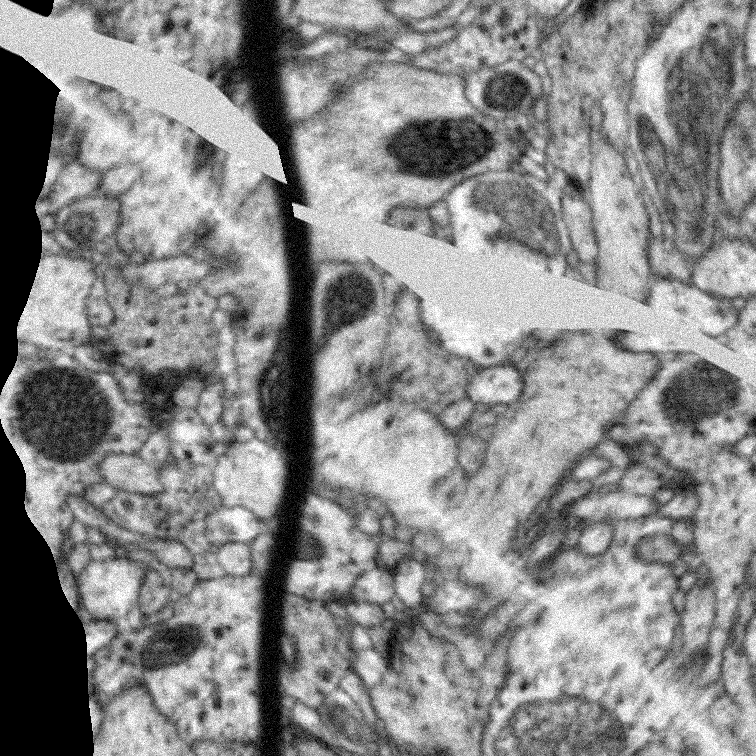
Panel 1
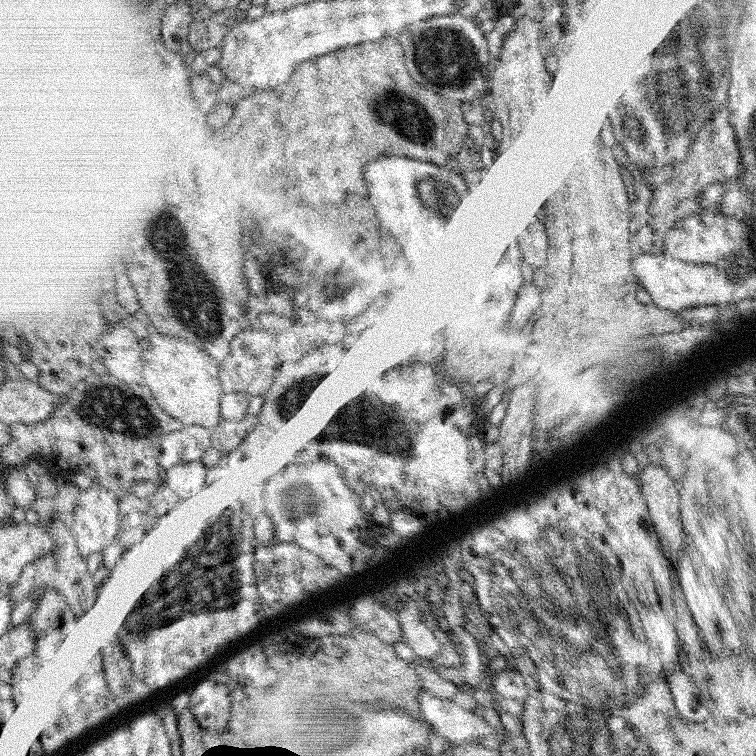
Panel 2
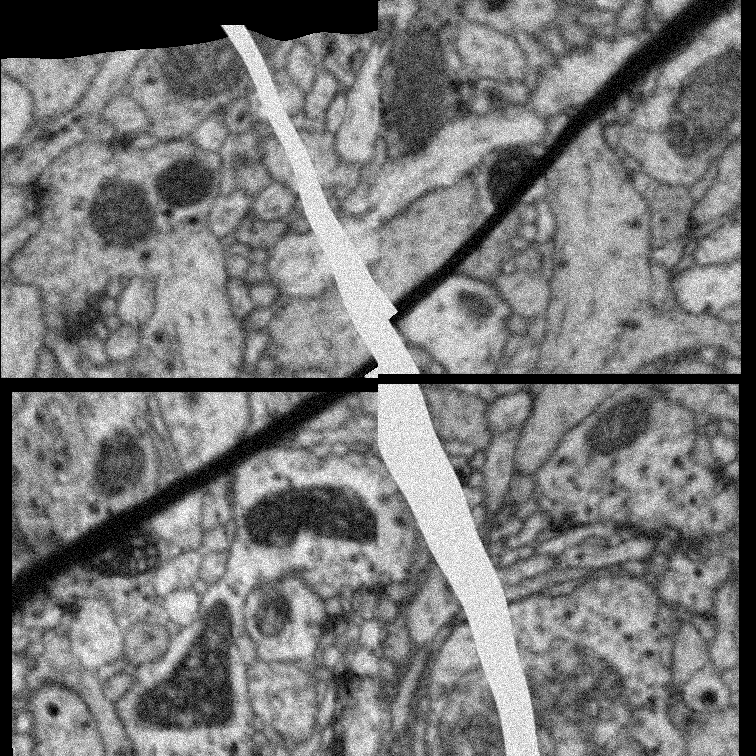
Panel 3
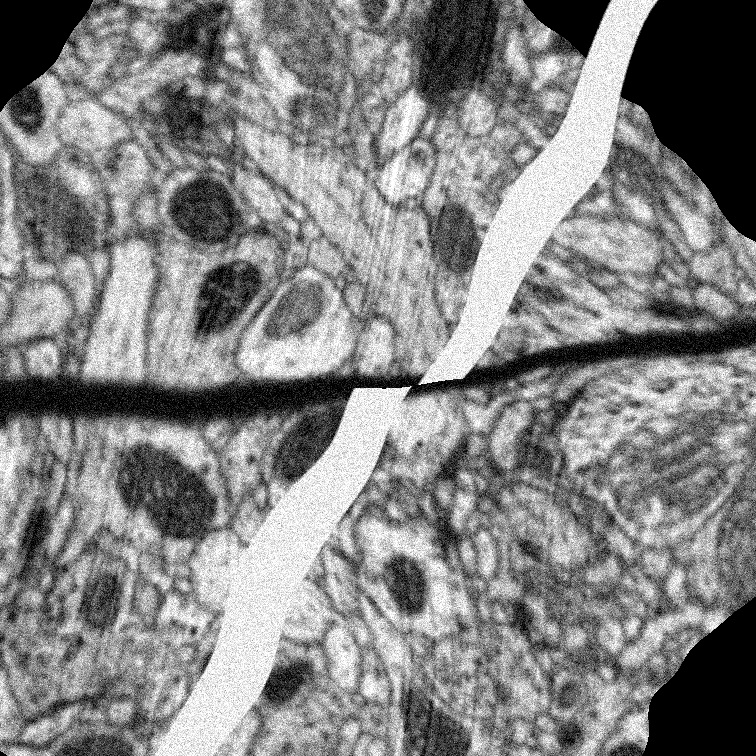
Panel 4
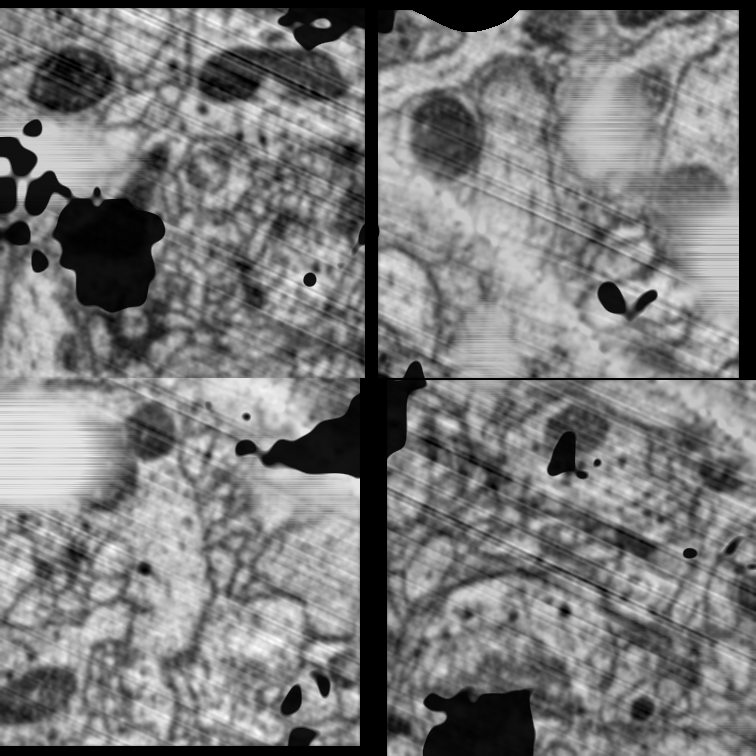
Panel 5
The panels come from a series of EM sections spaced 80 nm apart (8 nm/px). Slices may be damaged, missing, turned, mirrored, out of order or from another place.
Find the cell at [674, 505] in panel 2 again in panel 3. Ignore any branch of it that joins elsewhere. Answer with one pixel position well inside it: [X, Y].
[690, 654]

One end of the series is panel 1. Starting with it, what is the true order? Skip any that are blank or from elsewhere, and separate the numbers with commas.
1, 4, 2, 3, 5

